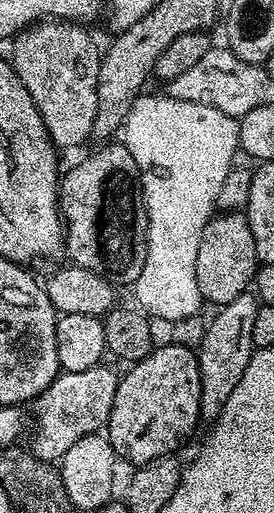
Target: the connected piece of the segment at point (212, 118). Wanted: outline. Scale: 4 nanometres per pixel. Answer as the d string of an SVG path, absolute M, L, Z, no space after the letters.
M162 96L136 97L121 126L122 144L133 155L138 170L147 227L147 254L133 289L143 313L163 321L183 321L201 306L195 278L201 232L199 212L210 193L218 194L223 180L236 164L239 121L205 103Z

